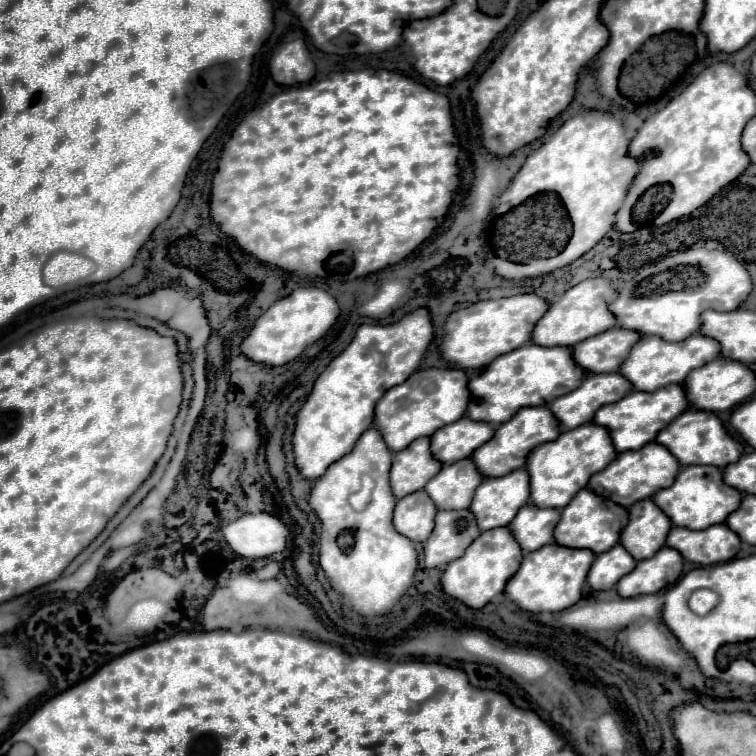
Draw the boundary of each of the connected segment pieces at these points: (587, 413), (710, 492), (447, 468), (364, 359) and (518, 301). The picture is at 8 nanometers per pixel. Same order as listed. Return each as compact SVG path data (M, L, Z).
M618 373L586 375L578 389L554 399L548 407L562 431L576 429L592 421L592 415L608 403L620 401L632 391L632 385Z
M714 465L682 467L676 481L670 487L660 489L652 495L652 501L668 515L668 519L676 527L684 527L684 529L708 529L710 525L724 523L726 517L732 511L736 511L736 507L740 505L740 499L742 499L742 493L734 487L728 487L722 481L722 469Z
M462 459L452 465L444 465L436 477L428 481L424 491L438 509L468 509L476 487L482 483L472 459Z
M416 309L404 315L394 325L362 325L356 331L352 343L338 357L334 357L330 365L318 375L318 379L314 381L314 389L310 391L308 399L296 413L292 447L294 447L294 465L300 477L304 477L306 481L316 481L324 477L326 469L354 447L358 437L372 425L376 401L390 387L404 383L418 369L430 341L432 341L432 321L426 309Z
M516 295L506 299L478 301L464 309L458 309L450 313L444 323L444 337L438 345L440 357L444 363L456 365L460 369L486 367L498 355L504 355L528 343L534 323L546 313L546 309L546 301L536 295Z

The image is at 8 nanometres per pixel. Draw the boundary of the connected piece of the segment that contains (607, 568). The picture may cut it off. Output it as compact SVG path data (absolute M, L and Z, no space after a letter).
M616 545L610 551L596 555L586 581L592 589L612 589L620 577L634 569L634 565L636 561L632 555L622 545Z

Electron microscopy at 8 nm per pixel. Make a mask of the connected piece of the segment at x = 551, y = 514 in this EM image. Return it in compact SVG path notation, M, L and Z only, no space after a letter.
M524 505L516 519L508 525L514 539L520 543L524 553L536 551L548 543L554 543L552 529L560 519L558 509L538 509L534 505Z

